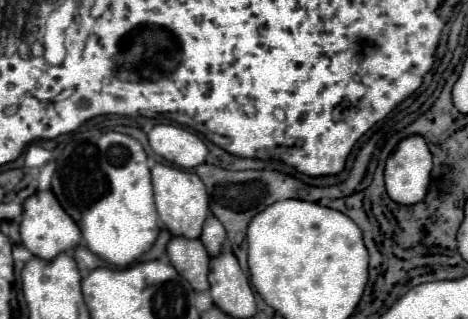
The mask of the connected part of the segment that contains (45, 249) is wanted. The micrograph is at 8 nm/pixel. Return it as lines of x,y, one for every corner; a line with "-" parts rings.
39,191
29,201
25,201
23,219
21,219
21,243
39,259
53,261
59,253
71,251
81,243
81,231
73,225
73,219
57,205
57,199
51,191

